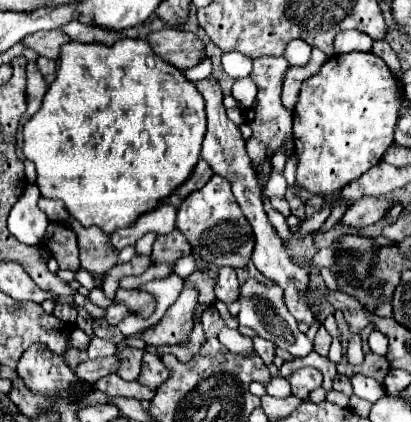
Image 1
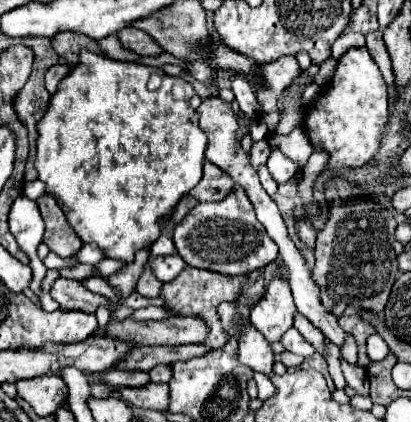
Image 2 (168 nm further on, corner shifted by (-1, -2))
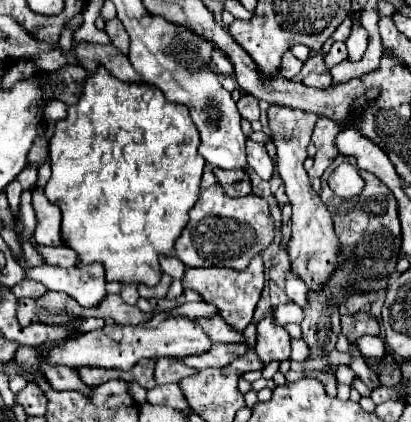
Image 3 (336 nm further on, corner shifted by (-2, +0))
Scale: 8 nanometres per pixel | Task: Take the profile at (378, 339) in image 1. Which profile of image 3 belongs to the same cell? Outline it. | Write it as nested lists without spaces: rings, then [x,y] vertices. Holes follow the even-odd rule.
[[[362,336],[356,346],[360,348],[362,356],[366,360],[378,360],[378,358],[384,358],[386,356],[386,348],[384,348],[384,342],[378,338],[378,336]]]

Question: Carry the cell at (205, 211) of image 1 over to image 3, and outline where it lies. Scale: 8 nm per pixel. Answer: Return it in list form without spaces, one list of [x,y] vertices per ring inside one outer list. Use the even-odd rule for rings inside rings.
[[[214,184],[204,190],[190,210],[190,220],[174,244],[174,254],[186,266],[222,266],[232,270],[244,270],[254,256],[266,250],[274,240],[274,224],[266,200],[260,196],[230,198]]]

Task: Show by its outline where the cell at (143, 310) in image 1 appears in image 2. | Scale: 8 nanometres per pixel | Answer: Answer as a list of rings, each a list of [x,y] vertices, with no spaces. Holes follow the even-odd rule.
[[[185,268],[173,282],[167,282],[163,284],[163,290],[161,290],[161,296],[165,298],[167,306],[173,308],[177,314],[201,314],[209,326],[209,338],[205,340],[205,346],[211,346],[211,348],[223,348],[229,340],[229,332],[223,330],[221,326],[221,320],[219,320],[219,314],[217,314],[217,306],[225,300],[237,300],[241,290],[243,290],[243,284],[247,282],[247,276],[225,276],[225,274],[219,274],[219,272],[211,272],[211,270],[197,270],[197,268]]]

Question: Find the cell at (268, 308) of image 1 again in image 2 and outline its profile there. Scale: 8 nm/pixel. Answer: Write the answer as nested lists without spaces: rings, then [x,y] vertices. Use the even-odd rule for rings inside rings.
[[[291,328],[289,332],[285,332],[285,338],[281,338],[281,344],[283,344],[289,352],[301,354],[301,356],[305,356],[305,358],[309,358],[309,356],[315,354],[313,346],[311,346],[295,328]]]

